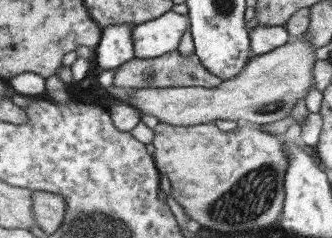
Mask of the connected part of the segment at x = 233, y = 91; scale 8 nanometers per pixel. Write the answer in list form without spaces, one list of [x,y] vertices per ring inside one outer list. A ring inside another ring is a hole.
[[[302,33],[294,42],[287,42],[266,54],[251,55],[245,67],[234,77],[220,81],[214,88],[200,86],[130,89],[132,100],[124,104],[141,113],[155,116],[174,126],[194,126],[213,121],[247,120],[257,126],[289,116],[292,107],[303,100],[313,86],[312,64],[315,48]]]

